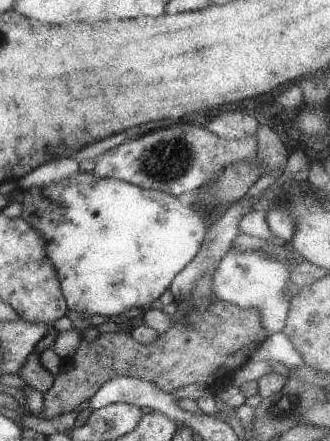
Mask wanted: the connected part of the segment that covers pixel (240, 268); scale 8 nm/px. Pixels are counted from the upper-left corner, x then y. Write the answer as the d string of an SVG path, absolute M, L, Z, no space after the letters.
M231 247L214 271L211 289L219 300L238 305L241 309L257 307L262 315L263 327L269 331L270 336L285 327L290 308L289 299L285 295L290 285L289 277L291 267L287 263L267 257L259 251L237 251Z

